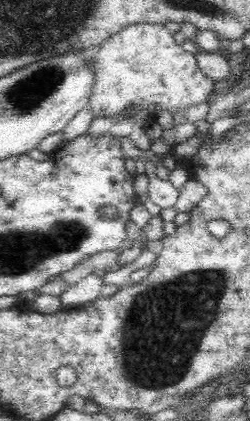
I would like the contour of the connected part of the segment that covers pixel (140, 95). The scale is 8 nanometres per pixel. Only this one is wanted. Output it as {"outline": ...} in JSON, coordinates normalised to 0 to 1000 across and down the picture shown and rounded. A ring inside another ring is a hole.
{"outline":[[[568,55],[504,62],[364,124],[356,143],[380,192],[344,254],[376,278],[440,280],[540,252],[564,261],[564,295],[580,306],[592,280],[612,278],[592,261],[600,252],[696,268],[808,242],[836,245],[860,221],[860,192],[800,171],[780,131],[732,119],[664,62]]]}

